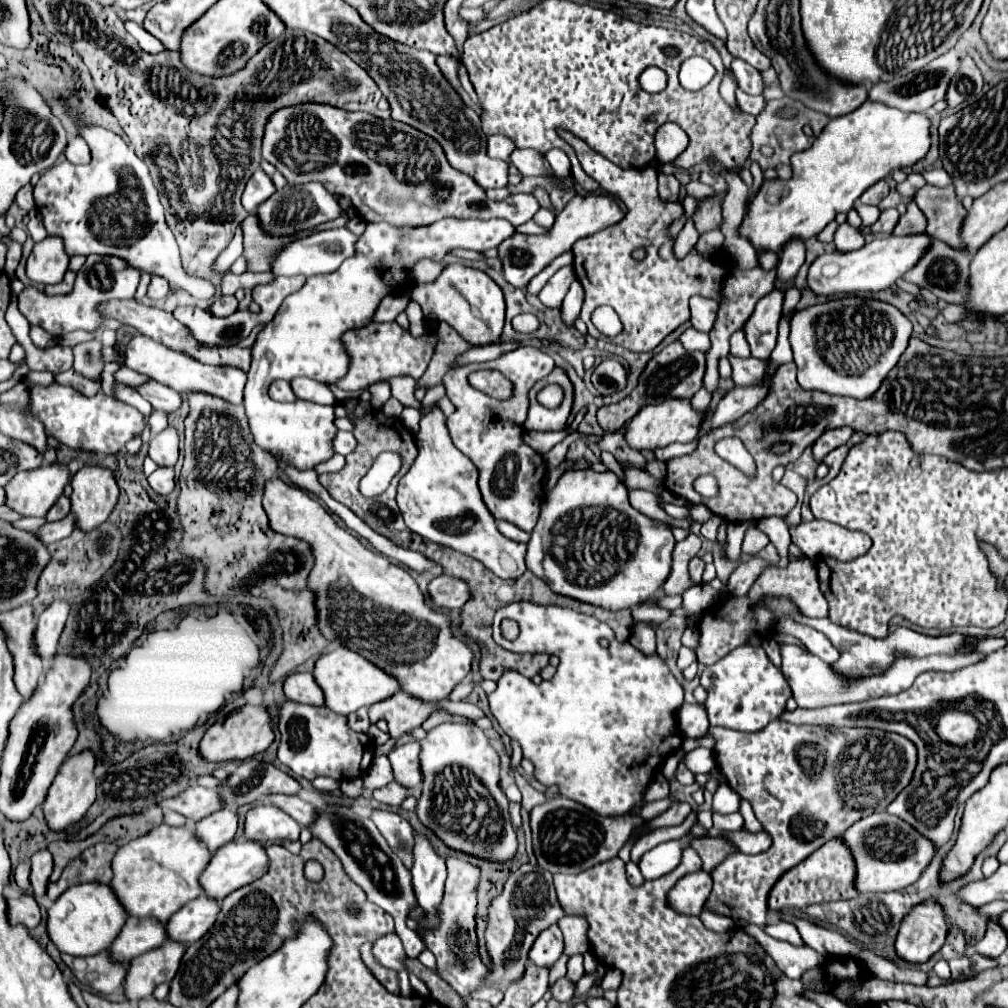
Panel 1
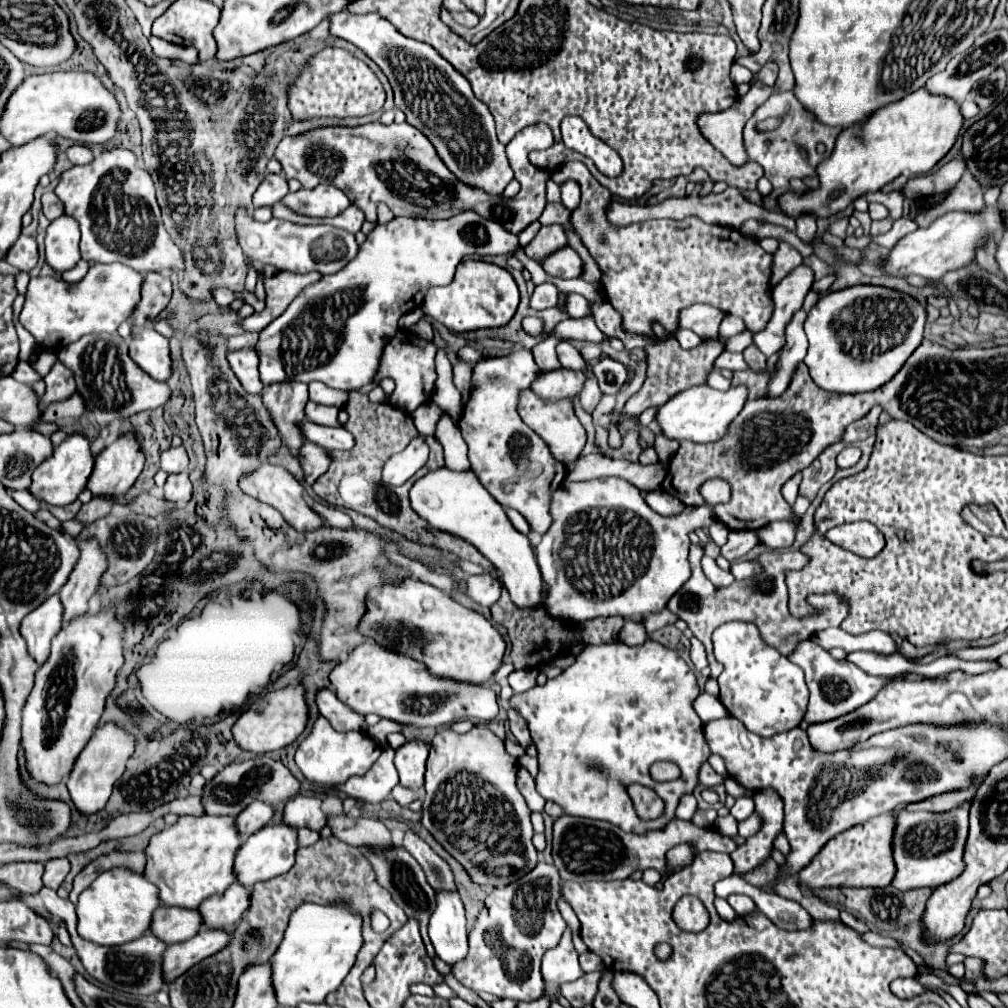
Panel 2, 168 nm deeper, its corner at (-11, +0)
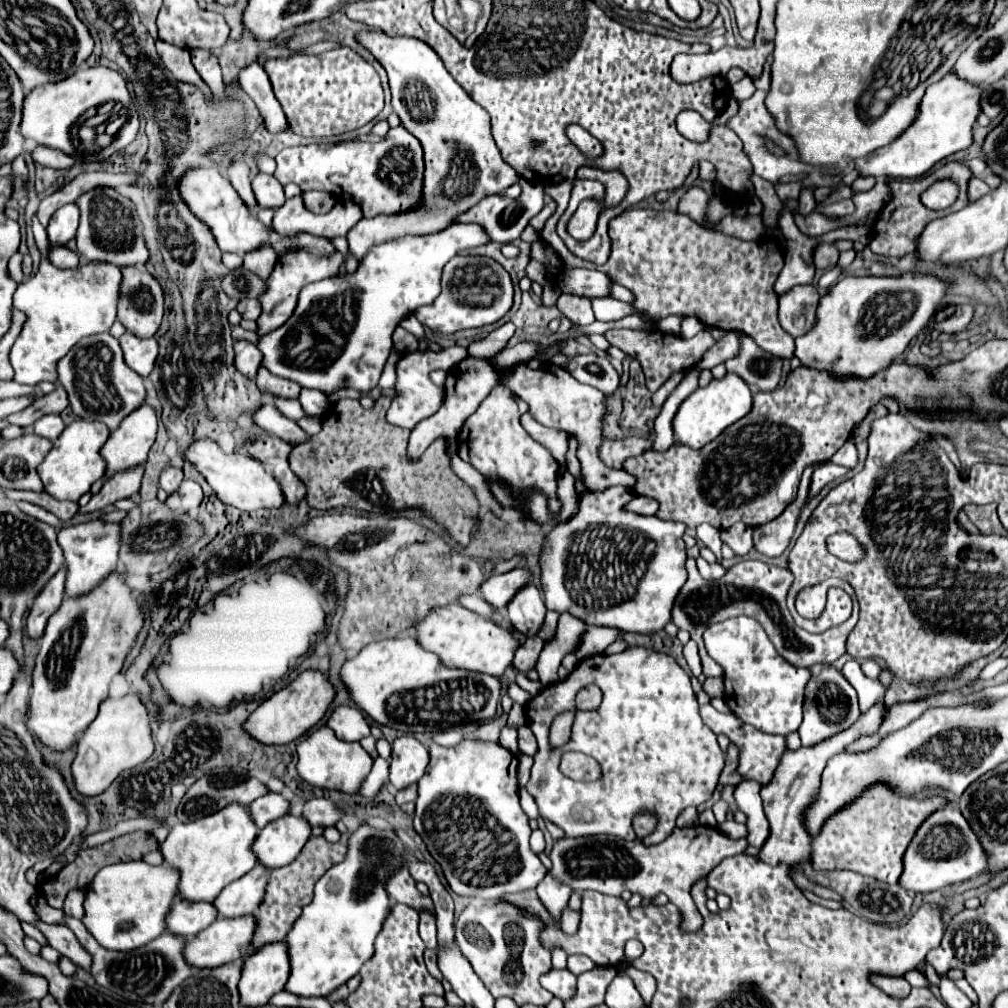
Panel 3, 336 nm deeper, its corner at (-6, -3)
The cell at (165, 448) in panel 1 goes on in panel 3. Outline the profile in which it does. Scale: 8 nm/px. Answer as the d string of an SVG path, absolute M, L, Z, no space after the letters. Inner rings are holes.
M165 467L161 477L159 477L159 487L167 491L167 495L175 493L179 489L183 481L183 471L181 469L175 469L175 467Z

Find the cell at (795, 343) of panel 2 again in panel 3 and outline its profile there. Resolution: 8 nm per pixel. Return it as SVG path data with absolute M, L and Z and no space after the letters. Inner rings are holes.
M795 285L779 299L779 323L781 327L793 335L805 335L817 323L817 307L819 307L819 291L813 285Z

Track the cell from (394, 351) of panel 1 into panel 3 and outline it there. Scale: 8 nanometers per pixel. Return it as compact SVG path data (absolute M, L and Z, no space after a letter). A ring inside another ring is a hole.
M451 345L445 347L441 351L415 351L415 353L405 353L401 357L401 361L397 363L397 395L385 415L387 423L395 425L395 427L405 427L405 429L413 429L419 421L431 417L433 413L437 413L437 409L443 403L443 389L433 385L433 381L429 381L429 373L433 369L451 369L455 367L461 359L467 357L467 349L461 345Z

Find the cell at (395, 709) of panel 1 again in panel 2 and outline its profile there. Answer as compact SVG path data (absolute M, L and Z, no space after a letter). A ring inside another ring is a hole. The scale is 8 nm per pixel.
M382 718L378 724L370 726L370 728L368 728L368 732L370 732L370 736L374 736L374 740L378 740L378 744L380 744L380 746L384 746L384 744L386 744L386 736L388 736L390 732L404 730L404 728L406 728L406 726L404 726L404 724L400 724L400 722L394 722L394 720Z

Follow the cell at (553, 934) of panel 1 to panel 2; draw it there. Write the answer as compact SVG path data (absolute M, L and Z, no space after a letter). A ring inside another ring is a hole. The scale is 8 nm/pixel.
M569 928L562 934L562 940L544 954L542 976L548 986L560 986L564 982L574 982L584 976L578 964L578 952L574 950L572 931Z

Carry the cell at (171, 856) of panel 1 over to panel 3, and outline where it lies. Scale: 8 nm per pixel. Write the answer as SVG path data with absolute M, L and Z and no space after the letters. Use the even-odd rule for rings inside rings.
M229 803L225 809L207 815L205 819L197 819L193 823L177 823L171 827L169 837L165 843L161 843L161 853L165 857L165 863L171 867L177 867L181 871L181 897L183 899L193 899L193 901L215 901L221 889L245 873L253 869L257 863L257 857L253 853L253 841L257 837L257 827L255 821L249 815L249 809L239 805L239 803Z

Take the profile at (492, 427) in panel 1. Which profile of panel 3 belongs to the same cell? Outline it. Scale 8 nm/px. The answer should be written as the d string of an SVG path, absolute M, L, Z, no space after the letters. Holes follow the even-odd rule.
M495 387L481 403L481 407L465 421L458 436L458 455L463 461L471 463L481 475L501 477L517 491L539 487L549 497L549 509L557 513L561 503L553 499L553 493L557 491L559 465L551 453L541 443L531 439L531 435L521 427L519 417L525 411L529 411L525 401L517 399L503 387Z

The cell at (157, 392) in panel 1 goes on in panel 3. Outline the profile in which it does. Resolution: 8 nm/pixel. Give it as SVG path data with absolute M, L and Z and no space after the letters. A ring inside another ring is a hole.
M97 333L81 339L57 365L59 383L69 395L73 413L81 419L101 421L111 431L145 401L145 385L141 375L131 371L123 361L119 341L111 333Z

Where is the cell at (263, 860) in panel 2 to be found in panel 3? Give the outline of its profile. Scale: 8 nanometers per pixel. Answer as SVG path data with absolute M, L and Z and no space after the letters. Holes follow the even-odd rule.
M285 815L259 831L253 843L253 851L259 863L265 863L269 869L277 869L289 865L299 855L309 837L311 825L305 817Z

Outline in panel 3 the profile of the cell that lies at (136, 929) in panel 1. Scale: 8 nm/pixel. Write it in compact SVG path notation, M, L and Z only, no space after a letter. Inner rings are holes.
M181 899L173 903L169 911L169 931L183 935L183 937L193 937L205 927L209 927L217 919L217 907L207 901L187 901Z

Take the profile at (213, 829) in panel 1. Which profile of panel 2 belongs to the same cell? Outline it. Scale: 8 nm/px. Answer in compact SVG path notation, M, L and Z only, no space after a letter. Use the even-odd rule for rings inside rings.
M254 802L248 808L244 808L244 812L240 812L234 818L236 830L242 838L258 832L260 828L264 828L268 824L268 820L272 818L272 806L270 804L262 804L262 802Z

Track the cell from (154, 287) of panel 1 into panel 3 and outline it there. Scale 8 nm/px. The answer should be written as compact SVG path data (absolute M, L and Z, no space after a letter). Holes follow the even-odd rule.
M121 267L123 279L119 285L119 303L117 303L117 319L121 325L137 335L137 337L153 337L161 325L163 317L163 295L157 279L149 275L149 271L137 269L137 267Z

